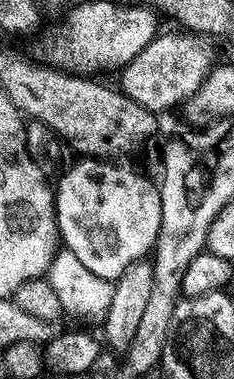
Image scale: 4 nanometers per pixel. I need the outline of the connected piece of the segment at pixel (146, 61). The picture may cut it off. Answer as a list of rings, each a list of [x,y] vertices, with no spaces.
[[[167,33],[164,37],[163,34],[154,37],[146,49],[142,49],[130,63],[118,70],[118,88],[129,99],[147,106],[152,113],[163,115],[177,101],[191,97],[208,72],[207,53],[201,46],[194,45],[187,37]]]

